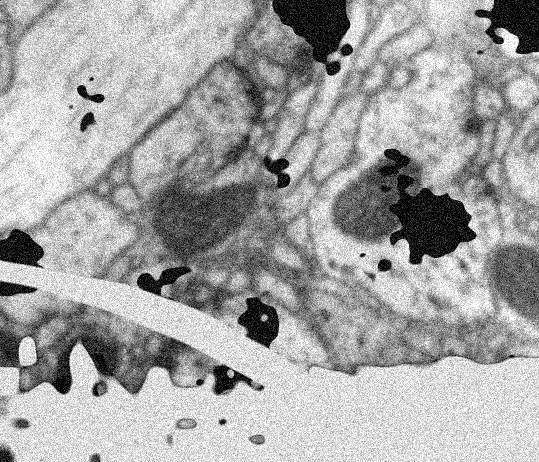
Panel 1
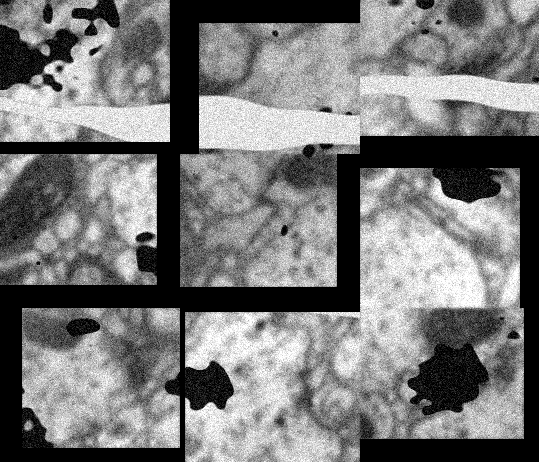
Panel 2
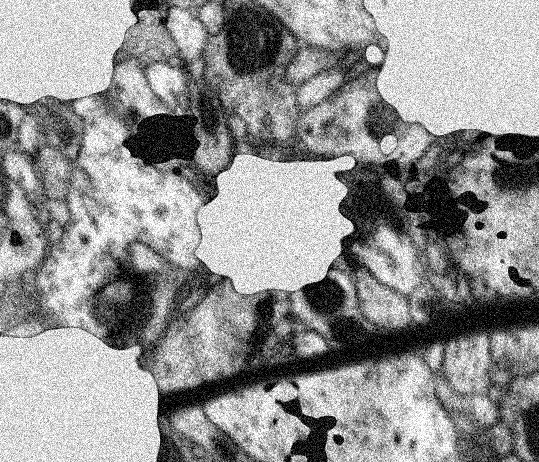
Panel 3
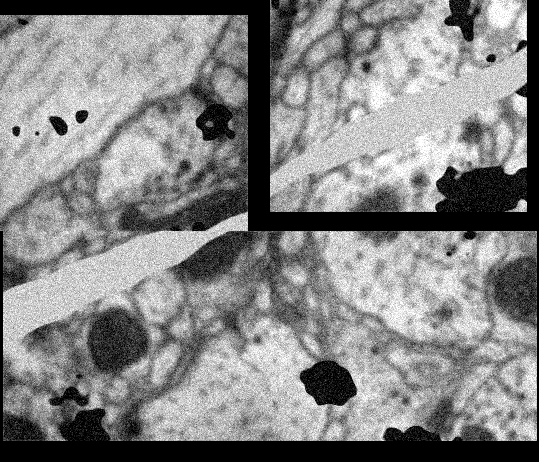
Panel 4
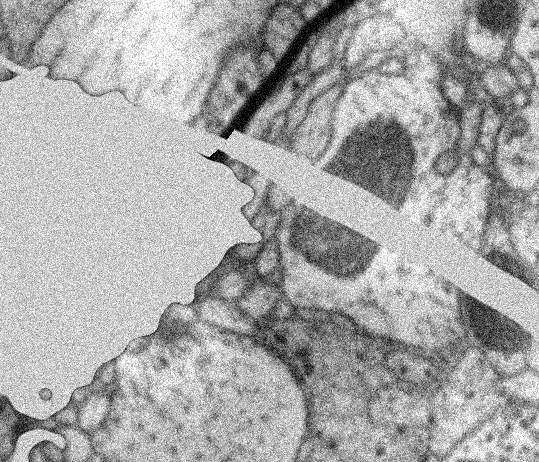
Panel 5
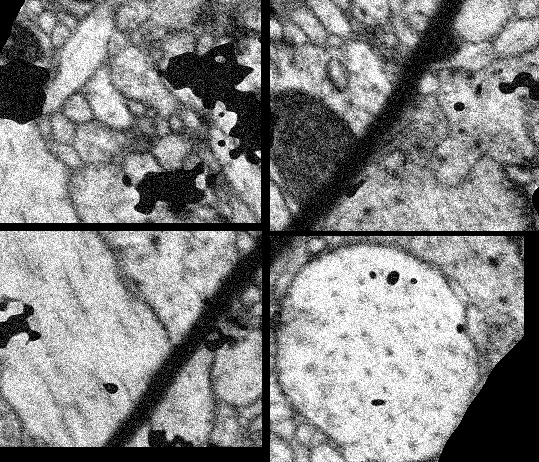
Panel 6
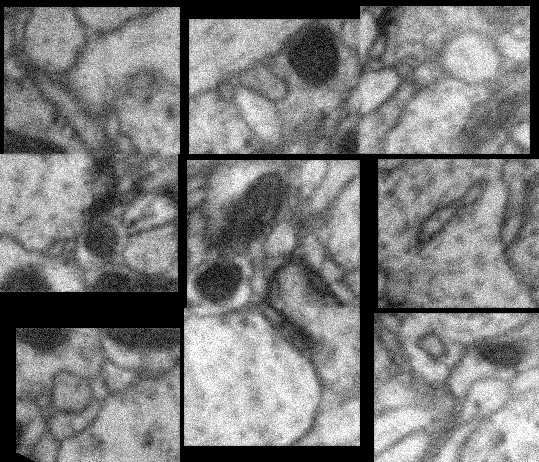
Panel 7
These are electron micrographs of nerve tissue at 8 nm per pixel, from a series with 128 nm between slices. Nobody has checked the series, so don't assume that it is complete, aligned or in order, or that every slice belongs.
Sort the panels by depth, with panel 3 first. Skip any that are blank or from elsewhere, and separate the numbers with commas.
3, 7, 2, 4, 1, 5, 6

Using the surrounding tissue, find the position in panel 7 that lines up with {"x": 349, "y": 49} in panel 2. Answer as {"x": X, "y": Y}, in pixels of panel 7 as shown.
{"x": 172, "y": 29}

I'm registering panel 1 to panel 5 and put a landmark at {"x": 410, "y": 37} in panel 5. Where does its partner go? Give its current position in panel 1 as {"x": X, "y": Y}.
{"x": 428, "y": 47}

